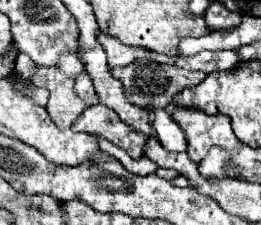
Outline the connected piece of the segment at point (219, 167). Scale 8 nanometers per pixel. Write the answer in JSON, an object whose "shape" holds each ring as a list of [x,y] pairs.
{"shape":[[[212,148],[212,152],[208,152],[208,156],[198,164],[198,168],[206,178],[228,178],[226,162],[228,162],[228,152],[224,152],[222,148]]]}

